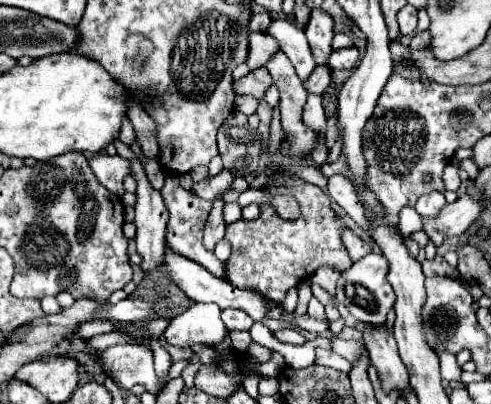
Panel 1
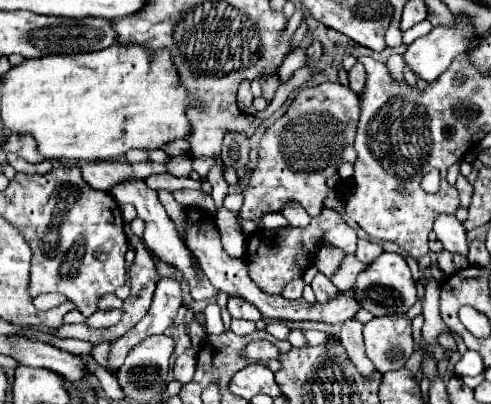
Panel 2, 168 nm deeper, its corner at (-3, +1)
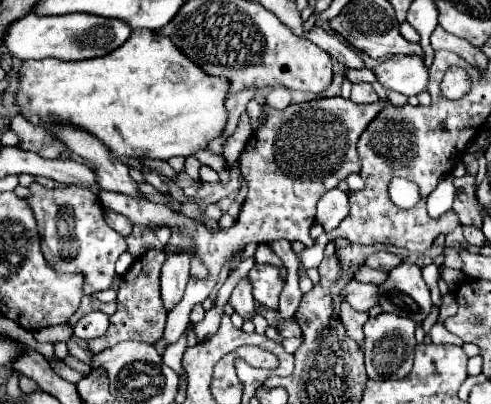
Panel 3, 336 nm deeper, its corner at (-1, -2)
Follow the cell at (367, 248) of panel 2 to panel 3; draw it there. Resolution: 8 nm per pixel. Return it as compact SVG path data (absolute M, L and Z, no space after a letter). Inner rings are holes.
M378 251L378 253L374 253L374 255L370 255L368 259L366 259L366 265L368 267L372 267L372 269L380 269L380 271L390 271L390 269L394 269L398 263L402 263L402 257L398 257L398 255L394 255L394 253L388 253L388 251Z

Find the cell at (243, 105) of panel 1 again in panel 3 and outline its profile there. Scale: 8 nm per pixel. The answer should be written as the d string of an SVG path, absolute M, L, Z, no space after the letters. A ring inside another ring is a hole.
M286 87L272 89L272 93L266 99L266 105L276 107L276 109L286 109L290 103L292 103L292 95L290 95L290 89L286 89Z

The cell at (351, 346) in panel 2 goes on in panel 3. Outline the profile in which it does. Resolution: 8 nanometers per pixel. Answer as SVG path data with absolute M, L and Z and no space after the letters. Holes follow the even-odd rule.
M344 299L340 301L340 319L342 319L342 323L344 323L344 327L346 327L346 333L354 339L354 341L358 341L360 345L364 343L364 333L362 333L362 327L364 327L364 323L368 321L368 313L358 313L358 311L354 311Z

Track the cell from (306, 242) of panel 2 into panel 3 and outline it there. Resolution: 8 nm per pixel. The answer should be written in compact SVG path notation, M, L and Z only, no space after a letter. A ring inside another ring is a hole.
M254 265L248 277L254 285L254 299L264 307L278 309L278 295L284 287L278 269L272 265Z

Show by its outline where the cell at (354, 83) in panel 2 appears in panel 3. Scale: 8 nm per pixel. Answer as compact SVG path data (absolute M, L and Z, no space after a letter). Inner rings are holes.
M358 83L352 87L352 97L350 97L354 103L378 103L380 97L378 93L374 91L374 87L370 83Z

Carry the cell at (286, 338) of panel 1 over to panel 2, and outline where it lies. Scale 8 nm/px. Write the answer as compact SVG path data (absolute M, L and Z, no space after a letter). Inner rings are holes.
M272 322L266 326L266 332L270 332L274 338L278 340L286 340L288 334L290 334L290 328L286 324L280 324L280 322Z

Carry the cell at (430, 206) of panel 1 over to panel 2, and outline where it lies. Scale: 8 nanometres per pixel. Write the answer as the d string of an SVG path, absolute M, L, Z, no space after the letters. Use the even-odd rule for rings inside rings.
M448 214L436 216L436 220L434 220L434 232L436 232L438 240L444 244L444 248L448 252L452 252L452 254L458 252L458 254L466 256L466 252L468 252L466 230L456 220L456 216L448 216Z

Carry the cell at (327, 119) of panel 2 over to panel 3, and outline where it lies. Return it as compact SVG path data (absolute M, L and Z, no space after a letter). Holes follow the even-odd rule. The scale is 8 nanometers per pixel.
M342 97L290 105L284 111L264 105L266 121L250 137L238 159L240 171L248 181L248 197L236 225L230 229L220 229L218 233L210 233L206 225L196 225L166 205L156 205L148 199L130 199L130 195L118 195L112 191L100 191L98 197L102 207L126 215L132 223L144 223L154 229L168 225L192 235L196 239L192 253L210 269L210 277L204 281L190 277L184 299L168 313L168 323L164 329L166 343L172 345L180 339L190 323L188 317L192 307L202 303L212 293L222 265L226 265L240 247L250 241L272 243L276 239L286 239L290 243L300 241L306 247L314 243L310 239L310 227L314 225L316 217L316 203L326 191L338 187L338 183L350 173L360 171L356 141L368 127L370 119L382 111L382 107L386 107L382 101L372 105L356 105L354 101L346 101Z

